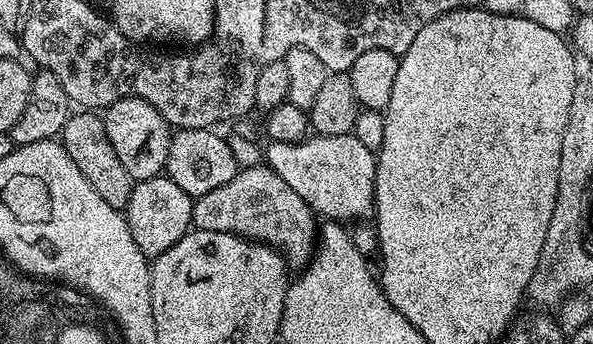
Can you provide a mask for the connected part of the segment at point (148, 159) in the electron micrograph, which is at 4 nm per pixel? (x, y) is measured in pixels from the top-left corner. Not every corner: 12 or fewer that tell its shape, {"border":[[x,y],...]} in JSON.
{"border":[[149,101],[103,110],[133,182],[165,172],[173,130]]}

